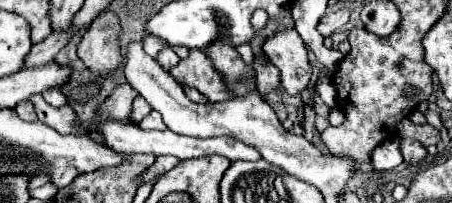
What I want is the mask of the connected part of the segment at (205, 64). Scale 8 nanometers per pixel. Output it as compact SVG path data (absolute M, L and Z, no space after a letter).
M193 50L185 60L171 68L171 76L179 84L197 88L209 102L223 102L237 94L227 86L223 74L213 66L211 58L203 50Z

